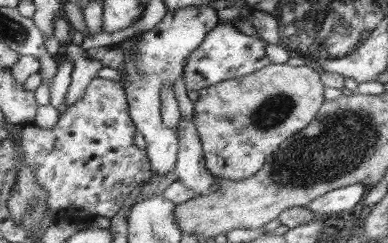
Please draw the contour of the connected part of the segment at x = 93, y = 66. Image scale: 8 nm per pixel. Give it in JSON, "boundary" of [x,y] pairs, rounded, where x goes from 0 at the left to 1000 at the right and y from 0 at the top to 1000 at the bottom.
{"boundary":[[[180,165],[160,189],[157,222],[173,251],[191,259],[183,342],[165,407],[165,424],[178,440],[214,399],[229,337],[250,317],[250,300],[271,272],[273,243],[258,222],[216,210]]]}

